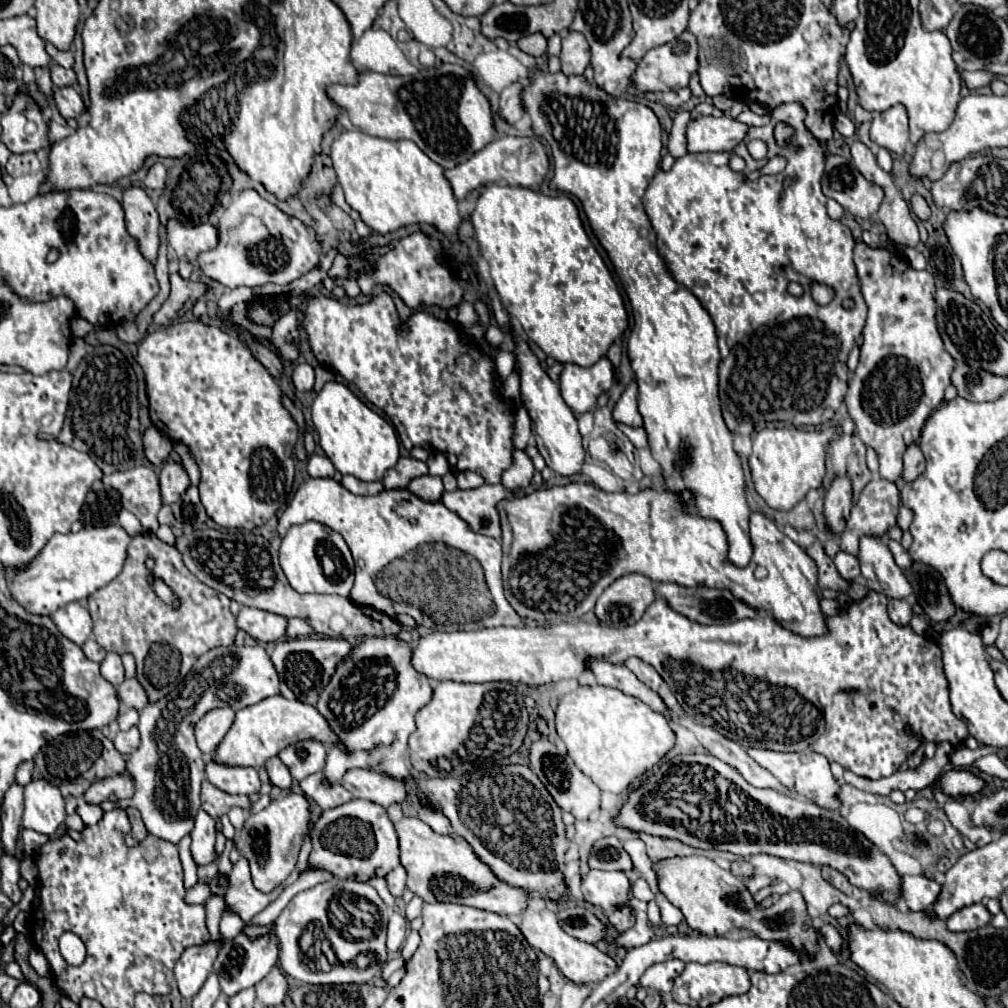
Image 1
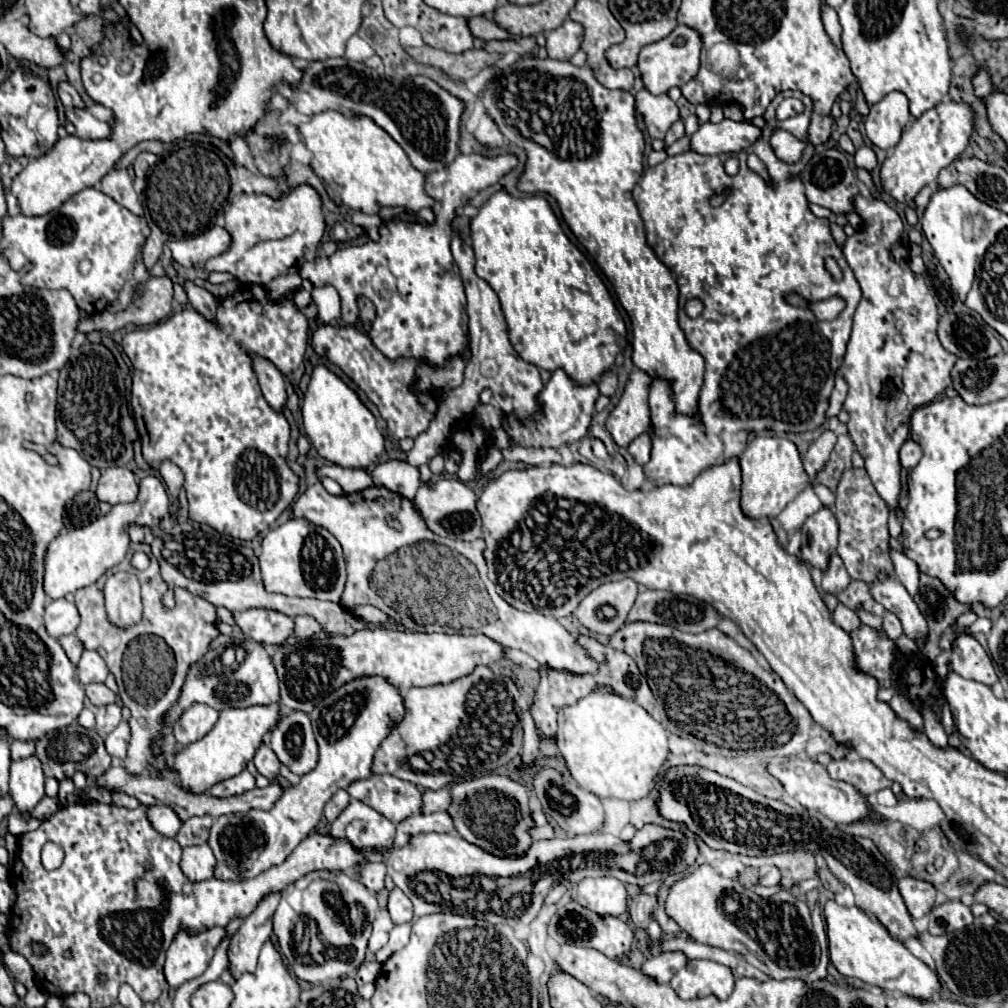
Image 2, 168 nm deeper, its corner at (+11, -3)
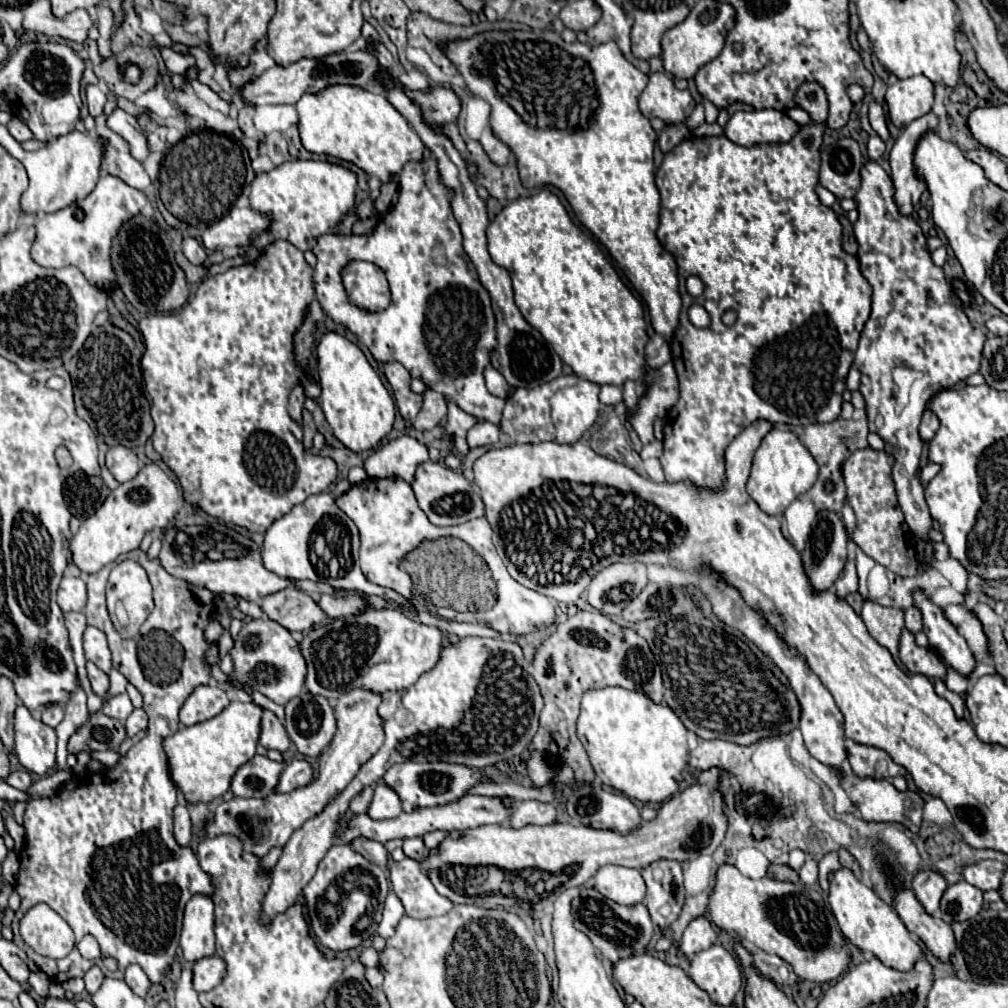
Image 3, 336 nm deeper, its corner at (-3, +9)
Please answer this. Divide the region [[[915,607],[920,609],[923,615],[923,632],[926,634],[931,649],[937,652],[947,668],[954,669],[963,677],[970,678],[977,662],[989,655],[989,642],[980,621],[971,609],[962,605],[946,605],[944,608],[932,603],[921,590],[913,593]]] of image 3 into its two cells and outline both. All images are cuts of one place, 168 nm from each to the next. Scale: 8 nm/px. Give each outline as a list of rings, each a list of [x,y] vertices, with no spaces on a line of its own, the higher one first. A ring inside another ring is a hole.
[[[915,590],[913,598],[915,607],[918,607],[923,615],[923,632],[930,642],[931,649],[937,652],[947,668],[970,678],[977,659],[974,653],[971,653],[966,639],[946,619],[943,608],[932,603],[921,590]]]
[[[950,604],[946,605],[943,611],[946,615],[946,619],[948,619],[948,621],[954,625],[954,628],[958,630],[958,633],[966,639],[971,653],[974,653],[977,662],[980,662],[981,658],[985,657],[985,654],[990,654],[988,638],[983,631],[980,621],[971,609],[962,605]]]

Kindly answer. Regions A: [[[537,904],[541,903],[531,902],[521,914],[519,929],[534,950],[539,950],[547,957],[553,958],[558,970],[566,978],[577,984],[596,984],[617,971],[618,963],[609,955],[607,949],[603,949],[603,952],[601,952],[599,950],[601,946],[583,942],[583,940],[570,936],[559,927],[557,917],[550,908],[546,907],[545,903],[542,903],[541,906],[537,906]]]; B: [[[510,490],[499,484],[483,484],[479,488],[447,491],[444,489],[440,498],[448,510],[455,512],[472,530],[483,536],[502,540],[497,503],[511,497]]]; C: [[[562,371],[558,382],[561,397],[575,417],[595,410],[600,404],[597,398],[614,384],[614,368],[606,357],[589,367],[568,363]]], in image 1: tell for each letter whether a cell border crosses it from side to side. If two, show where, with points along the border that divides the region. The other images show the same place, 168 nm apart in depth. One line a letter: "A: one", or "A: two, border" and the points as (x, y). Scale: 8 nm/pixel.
A: one
B: one
C: one

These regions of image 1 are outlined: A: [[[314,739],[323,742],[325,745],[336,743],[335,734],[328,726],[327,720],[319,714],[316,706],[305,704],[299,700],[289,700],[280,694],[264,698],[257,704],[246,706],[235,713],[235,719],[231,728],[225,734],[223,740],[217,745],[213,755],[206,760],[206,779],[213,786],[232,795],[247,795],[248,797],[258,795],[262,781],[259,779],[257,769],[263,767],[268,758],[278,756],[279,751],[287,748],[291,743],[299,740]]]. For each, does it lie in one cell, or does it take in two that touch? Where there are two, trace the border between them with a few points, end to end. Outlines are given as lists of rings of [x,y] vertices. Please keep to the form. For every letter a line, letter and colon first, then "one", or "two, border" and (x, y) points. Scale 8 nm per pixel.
A: two, border (209, 757), (225, 765), (252, 766), (256, 769)

